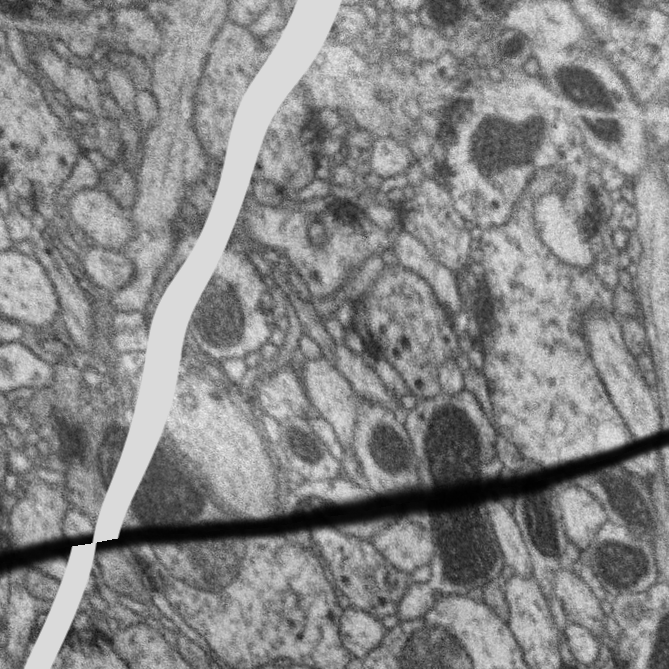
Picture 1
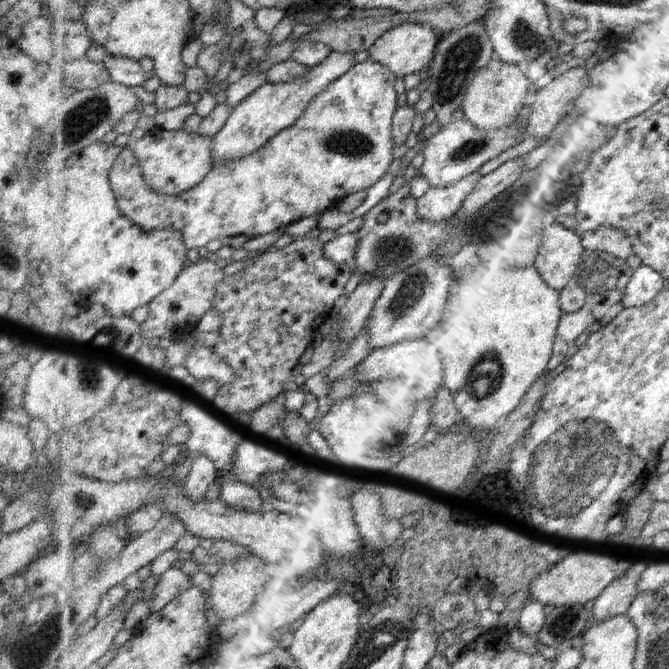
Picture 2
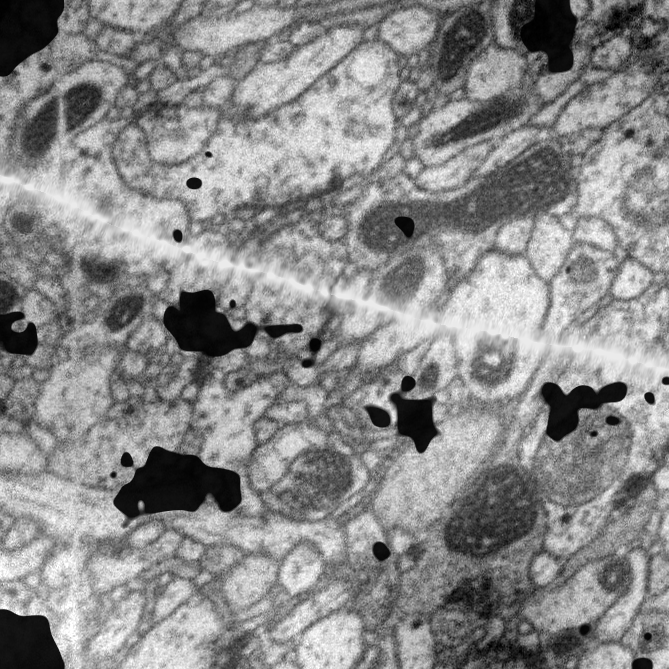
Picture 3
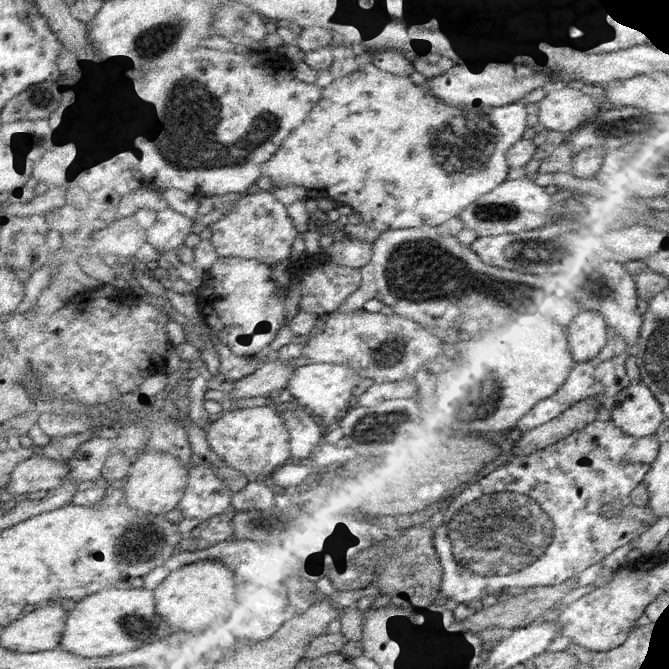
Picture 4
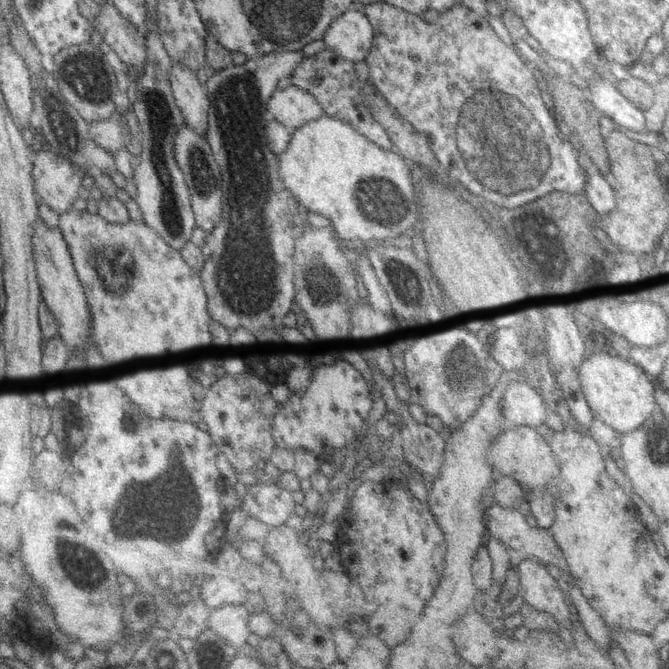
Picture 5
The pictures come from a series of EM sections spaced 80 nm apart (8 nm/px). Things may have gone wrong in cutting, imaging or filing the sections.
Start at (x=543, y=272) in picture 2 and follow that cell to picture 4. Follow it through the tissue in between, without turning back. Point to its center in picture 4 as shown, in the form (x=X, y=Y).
(x=588, y=335)

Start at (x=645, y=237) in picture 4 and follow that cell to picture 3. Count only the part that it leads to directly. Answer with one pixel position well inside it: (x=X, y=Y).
(x=514, y=145)

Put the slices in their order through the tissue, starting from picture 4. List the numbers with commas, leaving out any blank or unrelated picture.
4, 5, 1, 3, 2

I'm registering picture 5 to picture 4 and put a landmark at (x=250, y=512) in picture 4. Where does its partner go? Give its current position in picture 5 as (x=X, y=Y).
(x=515, y=350)

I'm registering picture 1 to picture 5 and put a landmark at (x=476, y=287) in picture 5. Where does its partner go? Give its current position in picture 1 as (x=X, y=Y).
(x=225, y=438)

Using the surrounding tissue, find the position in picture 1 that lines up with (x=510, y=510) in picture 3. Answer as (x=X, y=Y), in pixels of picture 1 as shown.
(x=157, y=504)

